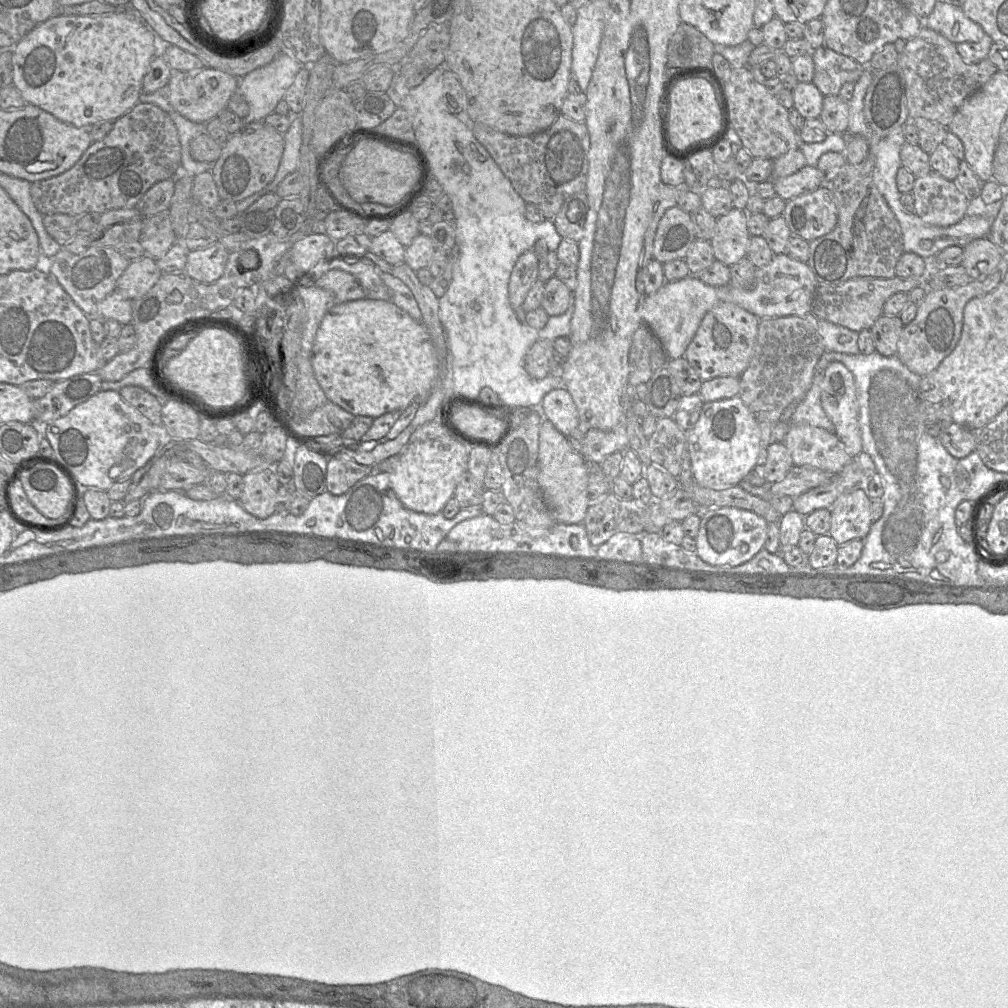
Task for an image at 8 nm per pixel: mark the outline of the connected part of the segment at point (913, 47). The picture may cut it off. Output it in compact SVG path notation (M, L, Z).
M926 26L922 27L916 37L907 40L899 55L899 66L904 74L910 120L926 118L945 127L951 123L963 102L998 71L989 58L975 64L966 63L956 44Z

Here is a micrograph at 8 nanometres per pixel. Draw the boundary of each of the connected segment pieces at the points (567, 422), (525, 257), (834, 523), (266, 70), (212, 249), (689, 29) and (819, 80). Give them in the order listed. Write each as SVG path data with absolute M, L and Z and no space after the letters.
M564 388L548 392L540 405L543 417L549 420L564 436L569 436L579 426L577 407Z
M534 250L522 254L510 276L508 291L511 306L516 309L521 307L529 290L538 280L539 259Z
M865 488L848 490L830 507L829 535L840 546L851 540L863 540L873 523L871 498Z
M282 51L273 61L238 78L239 92L249 105L243 124L261 122L273 112L303 67L300 62Z
M219 241L203 249L188 251L184 272L199 283L212 284L223 275L228 255Z
M681 22L669 41L666 67L676 68L674 71L684 68L712 67L715 52L716 46L703 33L694 26Z
M826 46L814 50L812 58L814 62L812 83L823 96L838 95L844 83L856 83L867 67Z

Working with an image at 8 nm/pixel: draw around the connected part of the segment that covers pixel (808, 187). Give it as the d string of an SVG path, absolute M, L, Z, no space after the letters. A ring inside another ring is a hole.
M808 165L792 175L773 181L775 194L785 201L813 191L824 184L820 171Z

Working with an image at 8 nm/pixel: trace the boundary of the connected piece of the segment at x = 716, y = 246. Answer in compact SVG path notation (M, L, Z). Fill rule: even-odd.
M732 208L716 218L714 234L709 241L716 261L730 267L746 257L751 238L747 217L745 210Z

